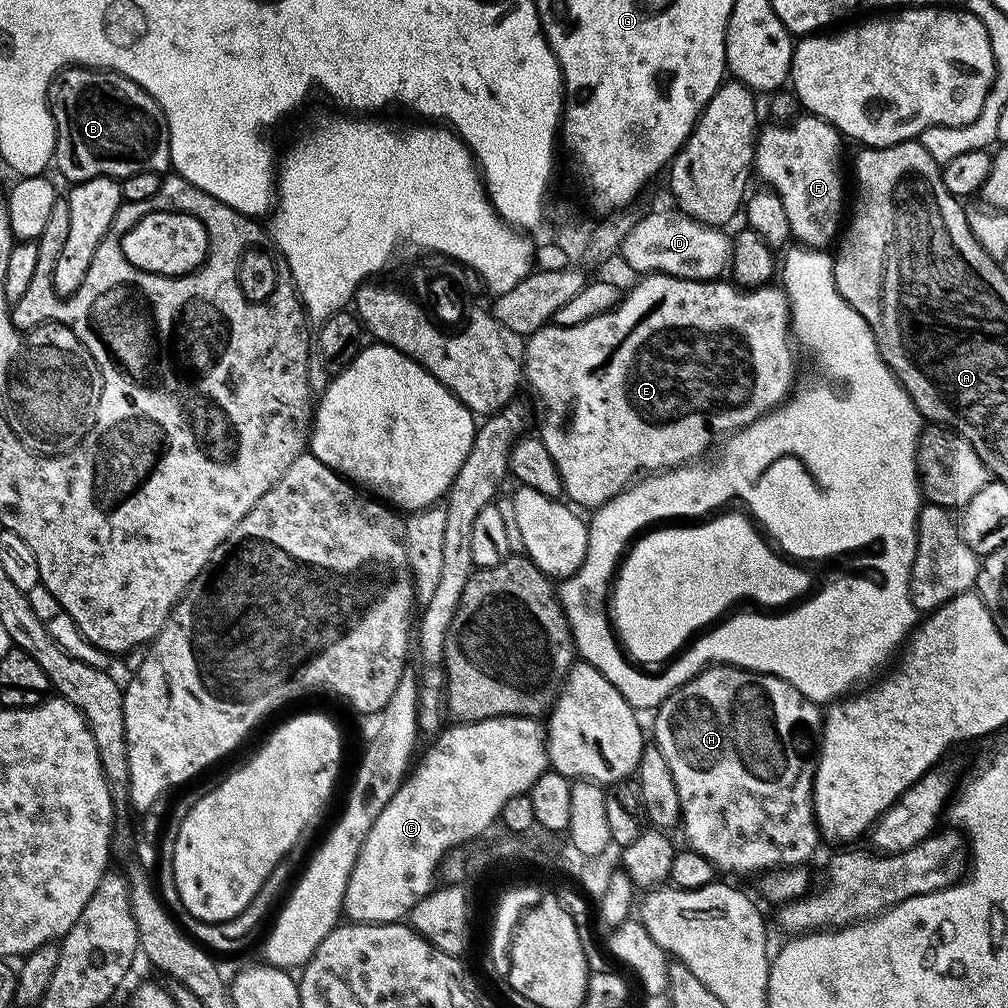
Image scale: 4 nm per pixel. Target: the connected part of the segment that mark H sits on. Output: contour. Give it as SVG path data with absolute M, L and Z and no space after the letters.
M713 664L699 672L693 680L688 680L671 692L660 707L655 709L655 744L662 750L662 758L670 765L670 774L674 774L674 786L678 786L682 832L688 835L687 847L692 848L702 858L706 858L721 873L733 872L736 876L748 876L751 872L763 874L774 868L794 868L807 865L808 859L822 844L820 829L816 826L816 815L812 809L812 783L816 773L818 741L822 731L822 708L816 701L806 698L790 682L763 672L751 672L748 668L738 668L735 664Z

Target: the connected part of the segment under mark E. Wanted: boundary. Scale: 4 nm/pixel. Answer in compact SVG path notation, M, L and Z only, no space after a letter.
M661 272L644 274L637 280L640 281L629 292L627 289L620 303L606 314L598 314L598 318L590 318L590 322L565 328L560 328L553 322L527 337L524 345L524 380L527 387L528 384L532 387L533 394L540 399L540 404L544 407L544 421L538 429L540 441L544 443L546 450L550 450L554 466L558 466L558 474L564 487L563 495L581 509L601 508L606 501L613 500L641 474L655 474L669 468L678 468L681 464L699 461L700 455L715 442L716 436L724 438L731 433L739 432L747 424L753 424L758 417L783 404L794 388L792 379L796 376L796 360L788 349L788 340L790 344L788 298L779 287L761 286L747 289L732 282L724 284L725 282L720 280L687 280L667 276Z

